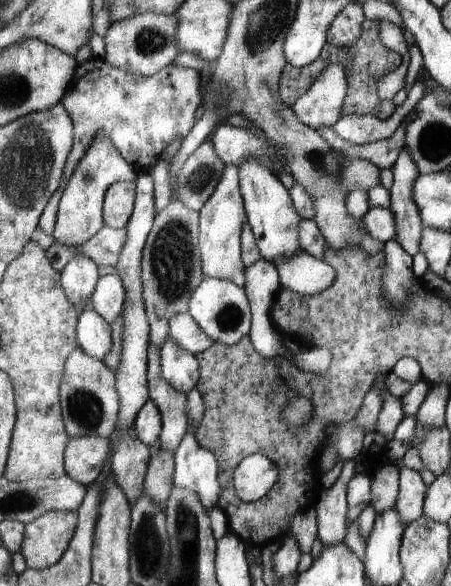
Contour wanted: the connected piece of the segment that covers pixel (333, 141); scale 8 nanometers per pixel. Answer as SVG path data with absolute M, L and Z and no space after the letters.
M411 112L403 119L396 131L391 137L365 145L354 145L345 143L343 138L333 132L332 127L323 126L317 128L315 132L325 138L325 142L331 146L334 151L345 155L346 158L361 158L371 162L377 168L393 168L403 144L405 142L405 122L411 120Z

